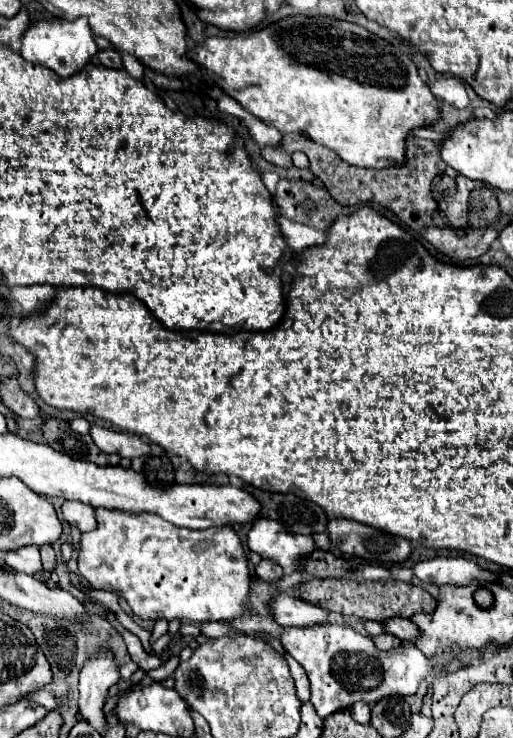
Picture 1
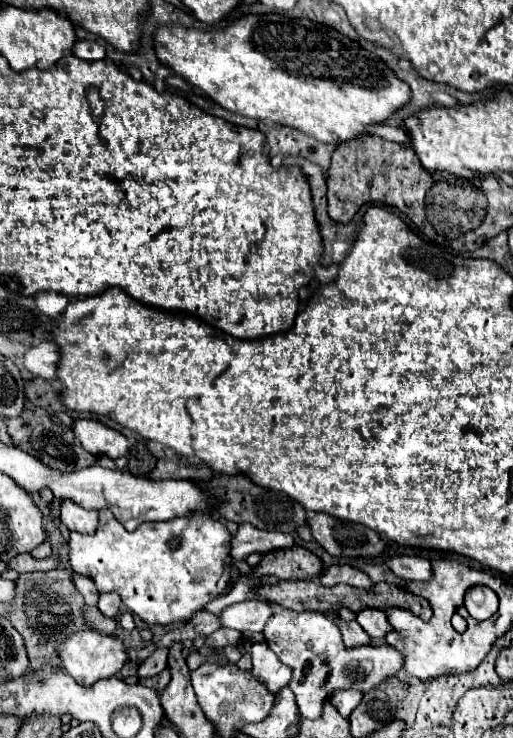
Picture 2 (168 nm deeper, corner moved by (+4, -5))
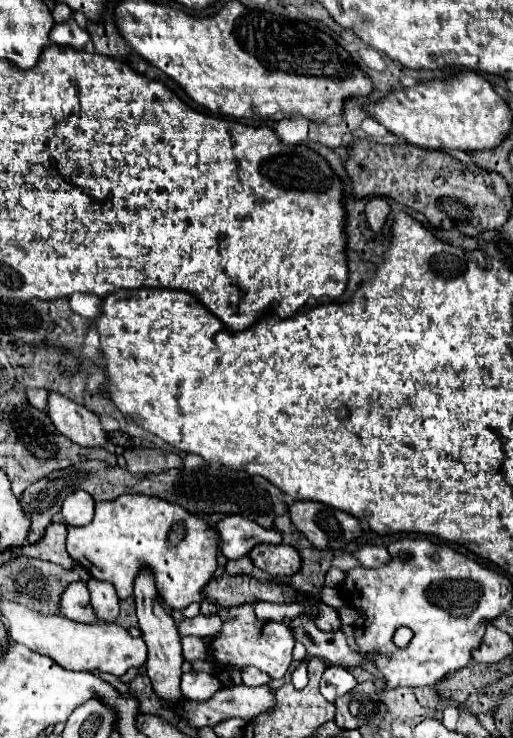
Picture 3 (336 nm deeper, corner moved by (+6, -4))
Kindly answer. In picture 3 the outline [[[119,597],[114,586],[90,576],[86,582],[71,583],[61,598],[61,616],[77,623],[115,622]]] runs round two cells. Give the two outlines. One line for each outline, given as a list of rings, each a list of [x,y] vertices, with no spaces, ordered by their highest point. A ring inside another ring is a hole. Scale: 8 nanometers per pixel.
[[[90,576],[86,582],[90,591],[90,601],[101,622],[115,622],[119,613],[119,597],[114,586]]]
[[[83,581],[71,583],[61,598],[61,616],[77,623],[94,624],[100,620],[90,601],[90,591]]]

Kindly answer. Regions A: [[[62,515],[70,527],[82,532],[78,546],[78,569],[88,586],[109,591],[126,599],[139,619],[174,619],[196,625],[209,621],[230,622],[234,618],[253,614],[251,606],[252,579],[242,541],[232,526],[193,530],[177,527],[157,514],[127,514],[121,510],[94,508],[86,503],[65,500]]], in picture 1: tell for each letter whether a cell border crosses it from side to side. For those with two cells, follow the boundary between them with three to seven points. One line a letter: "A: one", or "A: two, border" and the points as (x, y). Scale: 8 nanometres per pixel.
A: two, border (95, 508), (94, 518), (96, 526), (92, 530), (82, 532)

